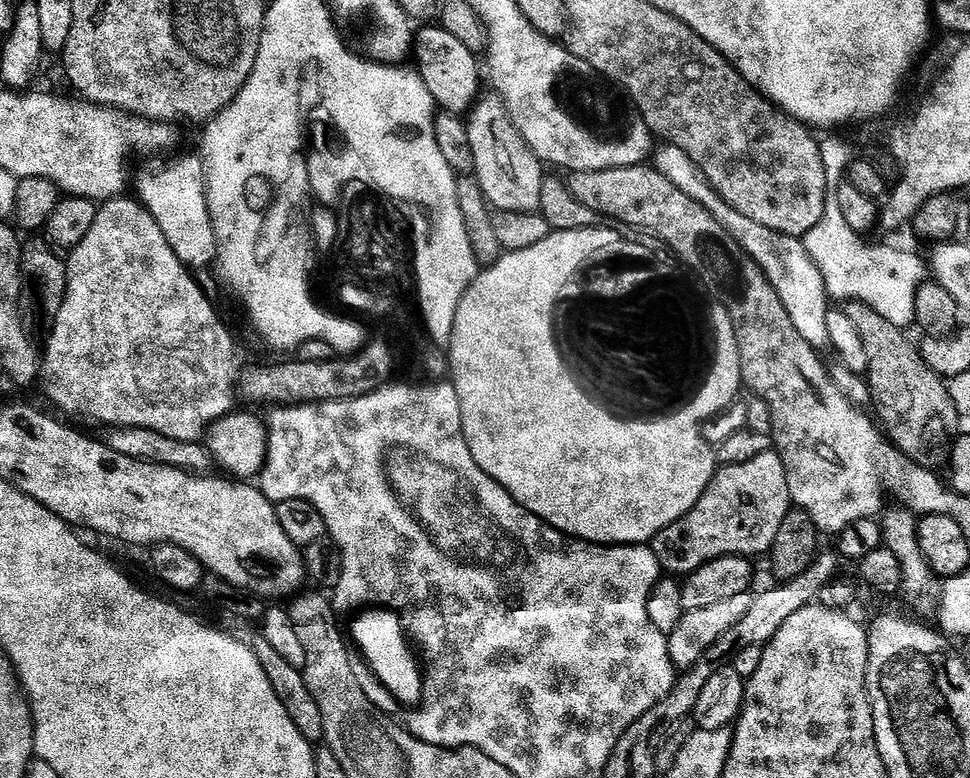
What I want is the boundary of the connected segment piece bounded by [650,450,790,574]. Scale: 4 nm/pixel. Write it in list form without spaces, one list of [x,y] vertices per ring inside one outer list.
[[[771,450],[762,452],[748,461],[736,464],[726,464],[717,467],[715,476],[706,486],[702,498],[681,520],[667,524],[650,542],[650,547],[659,567],[668,572],[687,574],[701,568],[706,562],[717,560],[723,556],[742,556],[756,558],[759,552],[771,553],[778,534],[778,526],[784,520],[784,515],[790,511],[790,497],[787,488],[786,470],[780,461],[780,453]]]

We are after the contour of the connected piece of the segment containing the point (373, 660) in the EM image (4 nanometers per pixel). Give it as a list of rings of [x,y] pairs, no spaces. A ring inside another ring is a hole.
[[[372,610],[376,612],[364,612],[361,614],[360,617],[357,618],[356,621],[352,624],[352,636],[354,639],[356,639],[356,644],[358,647],[360,647],[360,652],[362,655],[365,656],[366,659],[368,659],[368,664],[370,667],[372,667],[372,672],[374,675],[377,676],[378,679],[381,680],[382,683],[385,684],[386,687],[389,688],[390,691],[393,692],[394,695],[397,696],[398,699],[401,700],[404,704],[416,704],[419,705],[421,701],[424,699],[424,678],[422,675],[422,668],[421,665],[418,663],[416,665],[416,660],[414,657],[412,657],[412,652],[410,649],[408,649],[408,640],[406,637],[404,637],[404,627],[405,625],[400,621],[398,617],[396,617],[395,612],[390,612],[387,610]]]

